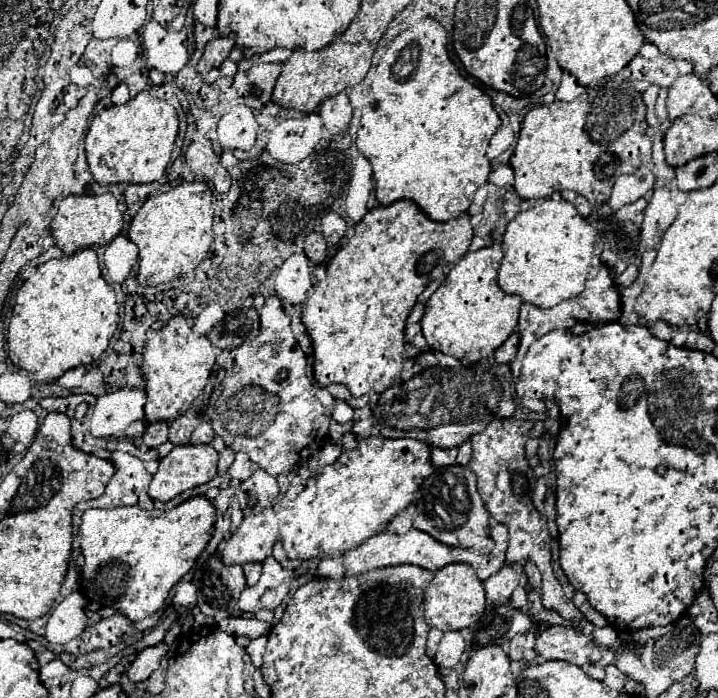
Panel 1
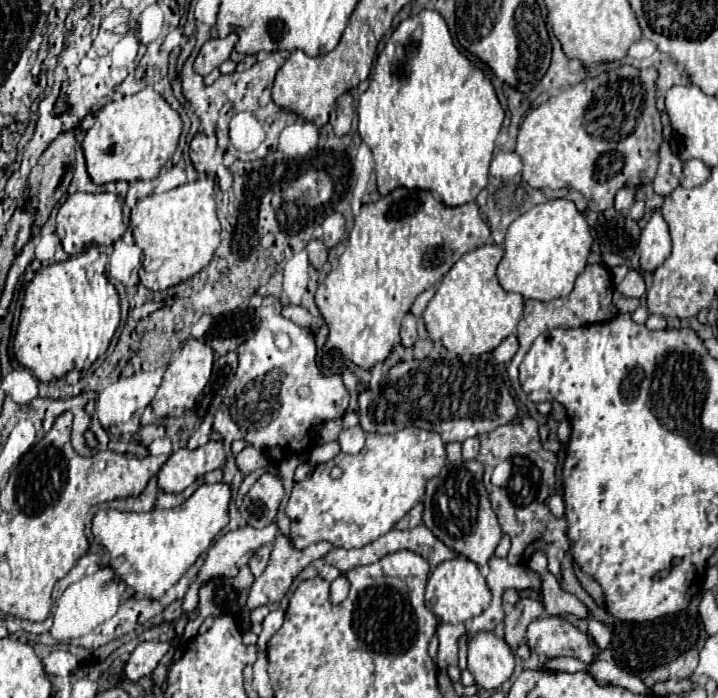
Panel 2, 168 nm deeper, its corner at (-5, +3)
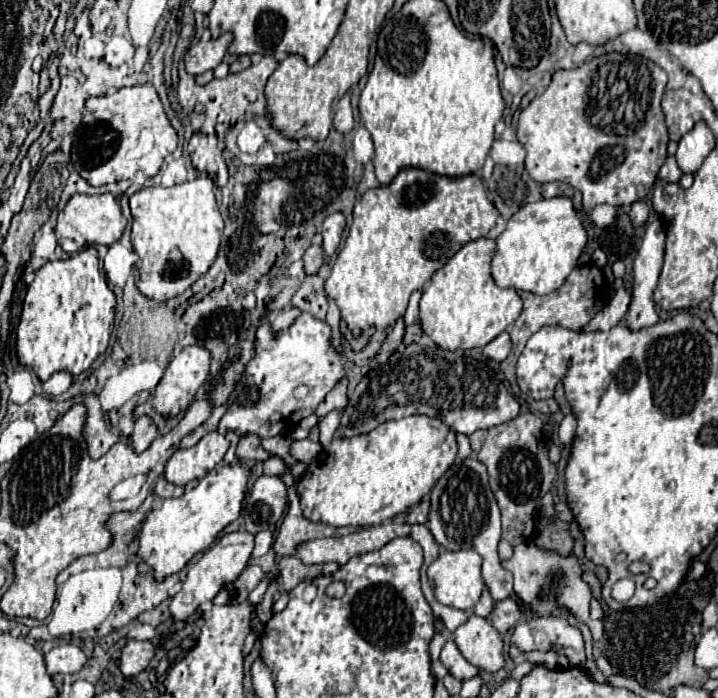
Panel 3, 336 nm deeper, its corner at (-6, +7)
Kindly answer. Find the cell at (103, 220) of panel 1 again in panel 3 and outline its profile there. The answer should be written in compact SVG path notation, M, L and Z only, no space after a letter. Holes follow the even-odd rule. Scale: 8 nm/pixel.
M112 193L102 195L72 195L66 207L58 213L56 223L56 237L60 247L66 253L76 253L84 249L86 245L112 245L122 237L122 231L126 227L126 221L122 217L120 205Z

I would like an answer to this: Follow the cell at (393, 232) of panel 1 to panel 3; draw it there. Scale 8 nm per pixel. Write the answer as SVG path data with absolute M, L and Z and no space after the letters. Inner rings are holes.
M404 169L388 187L370 189L356 203L354 223L334 261L332 275L326 279L324 291L338 305L354 337L360 337L372 325L378 329L394 327L396 319L406 311L410 293L422 289L462 245L488 237L488 231L496 225L496 217L498 211L488 201L484 181L478 175L448 179L422 169Z

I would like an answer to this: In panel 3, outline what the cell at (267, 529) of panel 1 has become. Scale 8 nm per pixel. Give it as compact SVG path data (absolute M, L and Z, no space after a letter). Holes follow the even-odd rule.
M234 531L234 533L222 535L208 551L204 551L204 555L188 569L182 589L172 597L170 613L174 621L182 621L188 615L192 615L198 609L198 605L204 601L210 601L222 589L222 585L234 581L244 571L252 555L252 549L254 549L254 535L248 531Z

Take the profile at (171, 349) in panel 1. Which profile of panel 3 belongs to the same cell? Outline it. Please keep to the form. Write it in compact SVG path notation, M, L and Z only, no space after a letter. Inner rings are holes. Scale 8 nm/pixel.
M200 345L184 347L182 353L170 361L164 377L160 379L160 383L154 391L154 397L150 397L150 403L154 405L156 413L160 413L164 417L176 417L178 413L186 411L188 405L194 401L196 391L204 385L208 373L210 373L210 351Z

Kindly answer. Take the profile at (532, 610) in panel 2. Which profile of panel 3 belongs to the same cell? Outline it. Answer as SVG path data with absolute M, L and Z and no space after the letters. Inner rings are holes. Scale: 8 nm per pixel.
M508 597L508 599L496 603L496 607L488 619L498 629L498 633L506 633L520 621L520 617L522 617L522 609L520 609L518 601Z

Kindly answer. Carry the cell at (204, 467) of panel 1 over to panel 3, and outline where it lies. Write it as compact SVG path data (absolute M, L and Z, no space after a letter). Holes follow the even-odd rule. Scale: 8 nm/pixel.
M218 431L206 433L198 445L190 449L178 449L166 463L164 477L174 485L188 485L194 479L202 479L208 471L224 459L228 441Z

